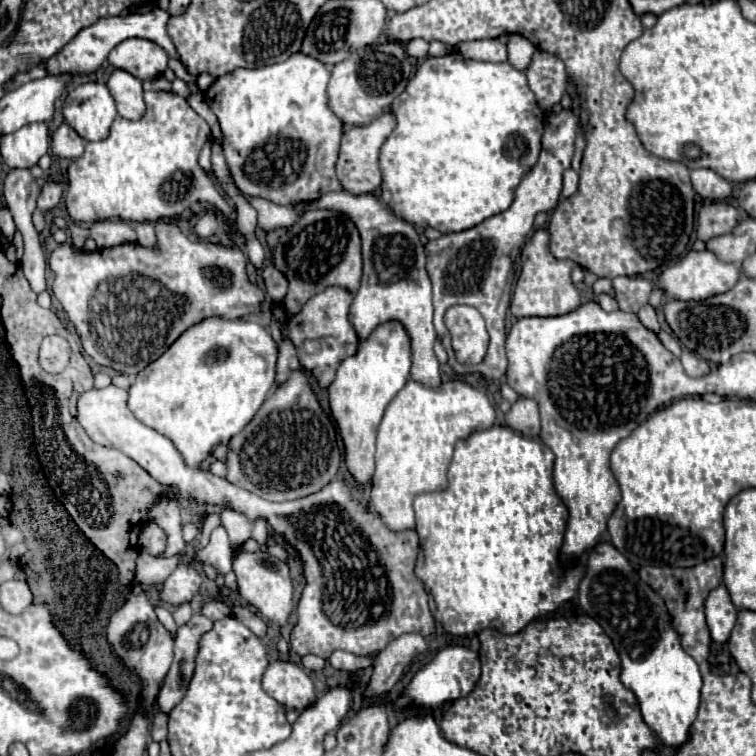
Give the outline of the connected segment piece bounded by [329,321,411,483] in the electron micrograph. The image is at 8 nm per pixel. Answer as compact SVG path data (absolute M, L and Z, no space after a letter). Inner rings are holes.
M389 321L389 323L381 323L379 327L375 327L375 331L359 343L357 353L349 359L345 359L339 369L337 369L337 377L335 381L329 385L329 405L331 405L331 415L335 417L339 429L341 429L341 437L345 443L345 461L349 471L353 473L353 477L359 483L367 483L373 477L375 471L375 439L377 439L377 427L383 419L385 407L389 405L389 401L405 387L405 383L409 381L411 375L411 339L405 331L405 327L401 327L401 323L397 321Z

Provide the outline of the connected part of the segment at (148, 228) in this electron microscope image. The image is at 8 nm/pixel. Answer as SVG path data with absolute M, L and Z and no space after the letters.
M137 223L135 225L135 233L137 233L137 243L151 247L155 245L155 229L153 223Z

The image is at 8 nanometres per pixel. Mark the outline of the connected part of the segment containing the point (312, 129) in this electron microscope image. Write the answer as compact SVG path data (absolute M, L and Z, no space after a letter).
M293 53L287 61L283 63L275 63L275 65L269 65L269 67L261 67L261 69L237 69L229 75L223 75L219 77L205 93L205 101L209 103L209 107L213 109L213 113L217 115L219 123L221 123L221 131L223 131L223 153L225 153L225 159L227 159L227 165L229 165L229 171L235 179L235 185L245 193L245 195L255 195L255 197L263 197L267 201L273 201L277 205L295 205L299 201L315 201L319 199L321 195L325 193L331 193L331 191L343 191L337 175L335 175L335 163L337 163L337 155L339 155L339 141L341 141L341 135L343 135L343 121L333 115L331 107L329 107L329 101L327 101L327 83L329 83L329 69L313 59L311 55L305 55L305 53Z

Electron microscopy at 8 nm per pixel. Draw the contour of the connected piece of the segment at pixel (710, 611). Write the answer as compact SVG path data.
M719 585L705 601L705 617L711 639L715 643L725 643L737 619L737 609L729 599L729 593L723 585Z

